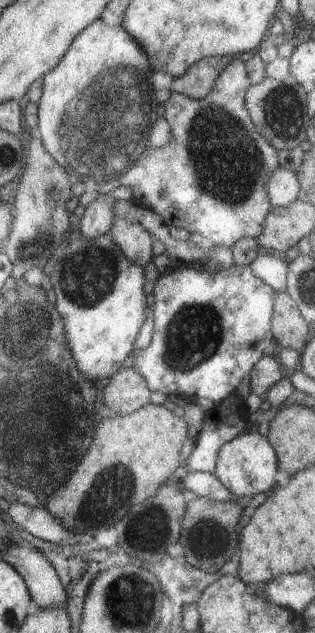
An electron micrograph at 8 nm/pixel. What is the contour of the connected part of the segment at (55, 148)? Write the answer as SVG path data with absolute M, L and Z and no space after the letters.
M101 18L94 20L73 39L59 64L56 64L55 68L52 68L45 76L42 76L42 95L37 102L38 123L35 126L35 135L41 139L45 150L67 171L70 178L77 178L77 180L89 180L91 178L95 182L107 182L111 178L115 180L126 168L135 164L148 147L148 132L156 120L155 114L153 116L149 116L149 114L155 112L158 103L165 104L170 98L172 92L168 85L172 80L171 74L167 74L162 70L156 73L153 72L144 50L125 32L120 24L108 25Z

